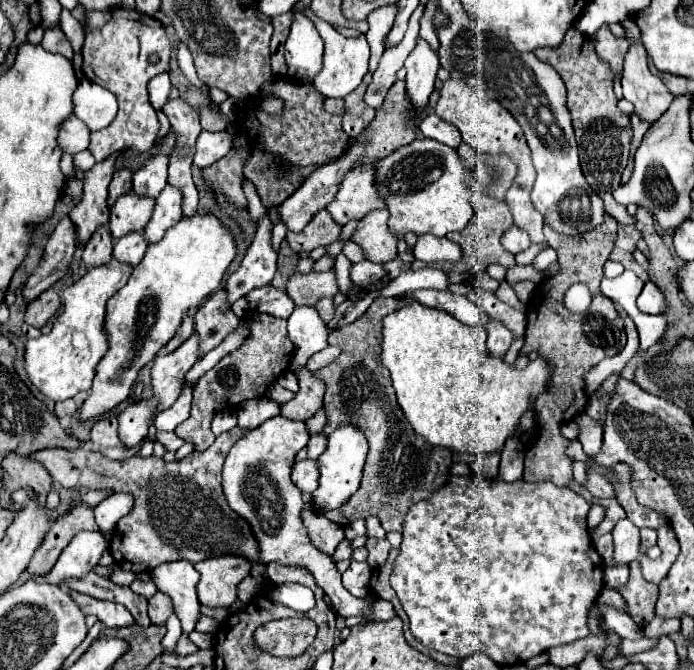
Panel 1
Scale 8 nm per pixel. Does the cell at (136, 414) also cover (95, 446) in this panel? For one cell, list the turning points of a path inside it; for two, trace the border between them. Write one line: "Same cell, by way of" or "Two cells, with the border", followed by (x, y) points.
Two cells, with the border (117, 418), (117, 433), (120, 437), (121, 445), (125, 449), (132, 449), (135, 448), (137, 445), (141, 445)

